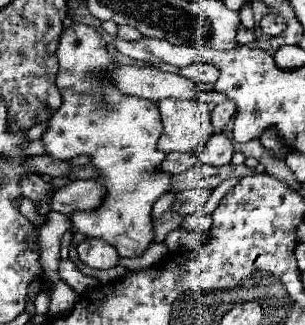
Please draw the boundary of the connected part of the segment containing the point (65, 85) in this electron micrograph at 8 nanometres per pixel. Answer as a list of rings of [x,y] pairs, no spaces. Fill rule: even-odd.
[[[73,24],[61,34],[57,88],[63,94],[63,104],[51,116],[43,142],[47,154],[57,160],[71,160],[79,154],[93,156],[91,164],[101,172],[97,180],[107,186],[105,202],[97,210],[71,214],[73,232],[101,238],[115,246],[119,256],[133,258],[145,254],[155,238],[151,208],[155,200],[169,190],[171,176],[151,172],[151,168],[165,158],[165,154],[157,150],[157,140],[163,132],[157,104],[139,100],[137,96],[119,96],[119,92],[111,92],[107,84],[95,84],[95,80],[83,76],[83,72],[105,68],[107,64],[113,64],[113,58],[95,28]]]

